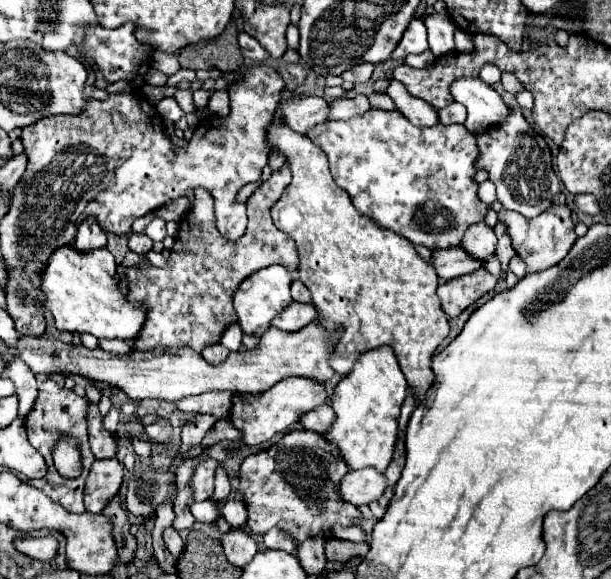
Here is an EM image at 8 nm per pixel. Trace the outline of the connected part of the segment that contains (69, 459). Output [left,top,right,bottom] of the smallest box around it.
[55,440,81,476]

